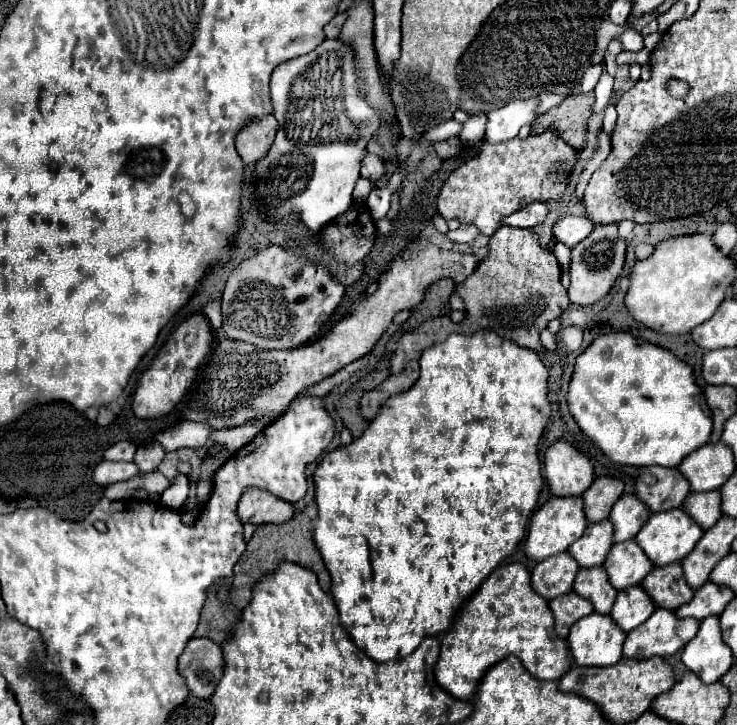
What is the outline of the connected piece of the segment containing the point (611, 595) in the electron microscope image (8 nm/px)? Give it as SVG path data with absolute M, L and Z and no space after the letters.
M589 567L589 571L579 571L573 591L589 599L595 605L595 611L605 615L611 611L617 597L617 589L609 583L605 567Z

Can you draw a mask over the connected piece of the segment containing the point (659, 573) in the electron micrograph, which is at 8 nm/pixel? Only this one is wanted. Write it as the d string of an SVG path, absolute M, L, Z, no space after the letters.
M673 563L669 567L655 567L645 579L643 587L657 607L677 609L693 599L693 589L685 583L685 575L681 571L681 563Z

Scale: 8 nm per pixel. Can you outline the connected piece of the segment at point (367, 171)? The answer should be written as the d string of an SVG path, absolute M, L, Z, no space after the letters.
M367 153L367 157L363 159L363 165L361 165L361 177L369 179L371 183L377 183L377 181L381 181L385 175L387 175L385 161L381 161L381 159L379 159L377 155L373 155L373 153Z

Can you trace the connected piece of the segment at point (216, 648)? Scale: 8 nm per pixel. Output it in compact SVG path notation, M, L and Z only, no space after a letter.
M193 637L179 657L179 671L187 679L187 685L195 697L211 699L221 675L223 675L221 645L211 639Z

